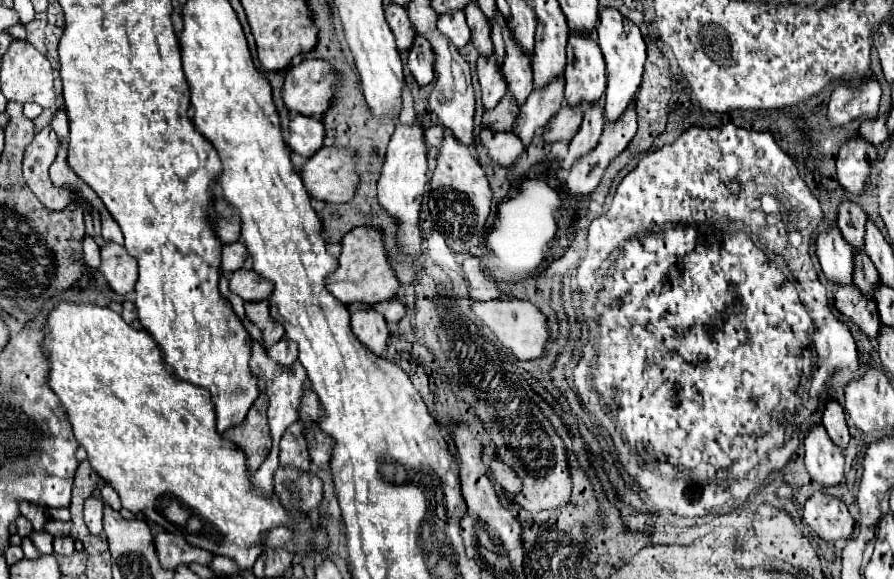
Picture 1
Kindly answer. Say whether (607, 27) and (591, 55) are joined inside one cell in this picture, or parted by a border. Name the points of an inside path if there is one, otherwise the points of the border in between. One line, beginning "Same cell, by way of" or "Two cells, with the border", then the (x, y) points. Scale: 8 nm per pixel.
Two cells, with the border (594, 35), (597, 40), (597, 43), (600, 44), (601, 53), (604, 57), (606, 65), (607, 86), (604, 98)

